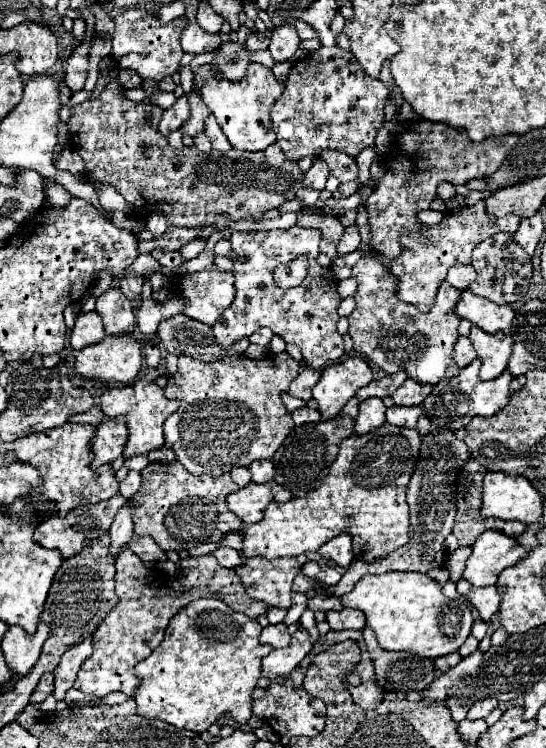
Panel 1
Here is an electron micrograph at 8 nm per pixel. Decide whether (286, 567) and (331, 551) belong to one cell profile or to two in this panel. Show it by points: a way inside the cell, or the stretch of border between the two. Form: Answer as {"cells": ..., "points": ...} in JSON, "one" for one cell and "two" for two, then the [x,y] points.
{"cells":"two","points":[[301,572],[302,567],[308,561],[318,562],[321,559],[321,555],[318,552]]}

